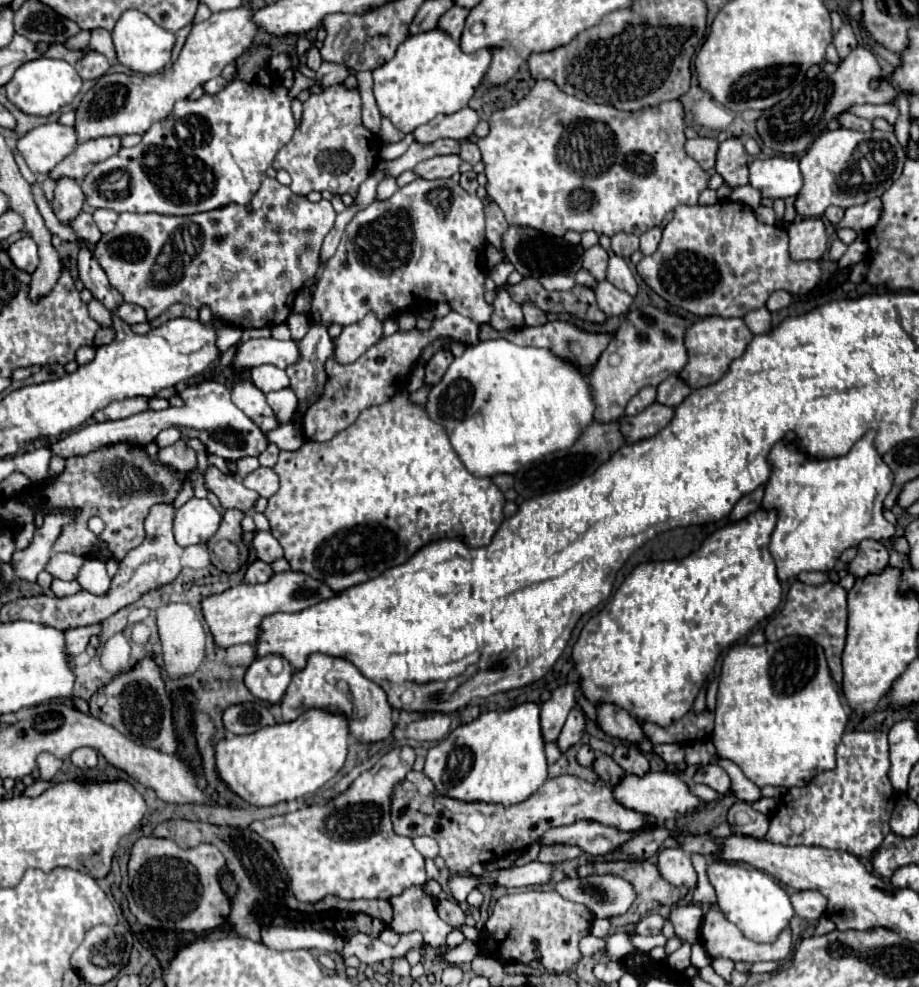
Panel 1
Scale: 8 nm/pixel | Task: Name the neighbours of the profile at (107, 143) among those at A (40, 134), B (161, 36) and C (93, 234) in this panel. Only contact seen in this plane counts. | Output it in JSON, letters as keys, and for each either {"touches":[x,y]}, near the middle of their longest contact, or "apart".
{"A":{"touches":[63,158]},"B":"apart","C":"apart"}

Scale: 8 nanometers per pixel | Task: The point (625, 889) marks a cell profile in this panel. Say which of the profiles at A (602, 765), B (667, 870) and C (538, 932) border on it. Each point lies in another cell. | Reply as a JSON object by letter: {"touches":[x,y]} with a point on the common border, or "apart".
{"A":"apart","B":"apart","C":{"touches":[576,902]}}

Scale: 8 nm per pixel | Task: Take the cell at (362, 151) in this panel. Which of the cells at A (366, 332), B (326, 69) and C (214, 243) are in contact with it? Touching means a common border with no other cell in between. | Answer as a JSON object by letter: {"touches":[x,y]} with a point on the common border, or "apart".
{"A":"apart","B":{"touches":[333,84]},"C":{"touches":[296,192]}}

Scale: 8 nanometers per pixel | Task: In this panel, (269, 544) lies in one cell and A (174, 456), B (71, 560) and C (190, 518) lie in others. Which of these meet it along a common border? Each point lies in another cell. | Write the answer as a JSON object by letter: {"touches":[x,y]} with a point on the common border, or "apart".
{"A":"apart","B":"apart","C":"apart"}

